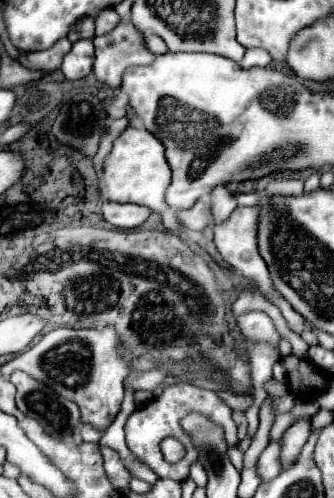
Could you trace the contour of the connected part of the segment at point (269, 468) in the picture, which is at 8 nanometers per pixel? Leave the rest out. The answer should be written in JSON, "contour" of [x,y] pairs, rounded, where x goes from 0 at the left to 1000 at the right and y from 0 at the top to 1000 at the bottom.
{"contour":[[[844,882],[832,886],[814,886],[790,910],[778,914],[778,926],[772,926],[772,950],[790,966],[808,966],[820,962],[832,950],[838,950],[838,898],[844,898]]]}

